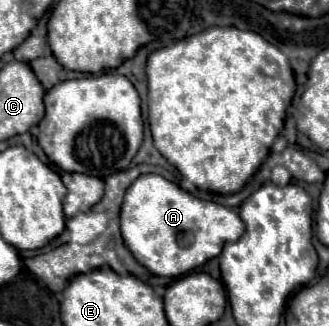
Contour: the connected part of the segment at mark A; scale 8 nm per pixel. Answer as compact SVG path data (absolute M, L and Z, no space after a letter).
M147 173L127 189L121 207L121 235L133 257L153 275L181 277L217 257L225 243L243 235L243 221L235 209L201 201L161 175Z

